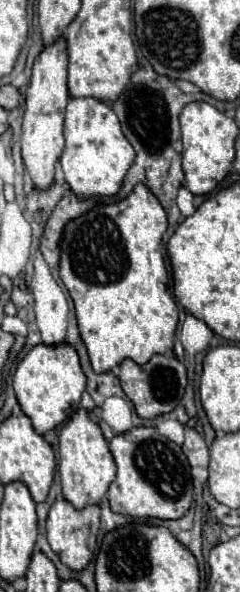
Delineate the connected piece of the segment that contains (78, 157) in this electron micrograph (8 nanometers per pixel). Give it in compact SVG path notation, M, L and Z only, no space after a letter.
M71 97L65 111L65 149L61 167L65 181L77 195L115 195L135 159L135 151L121 131L111 105L93 97Z

